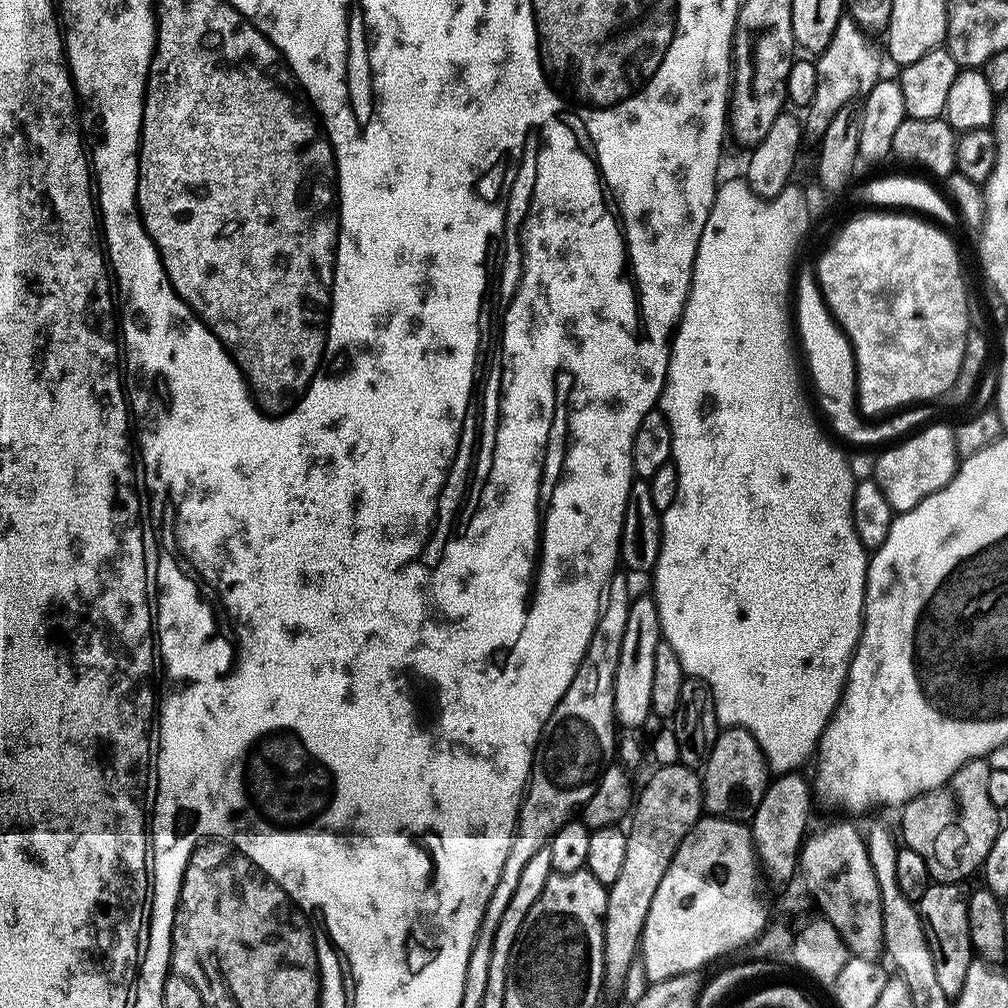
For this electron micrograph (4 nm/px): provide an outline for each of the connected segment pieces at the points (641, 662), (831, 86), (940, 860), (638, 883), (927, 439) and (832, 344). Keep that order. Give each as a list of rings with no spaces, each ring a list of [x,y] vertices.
[[[637,595],[630,606],[630,618],[626,618],[626,635],[622,638],[622,654],[618,654],[618,670],[614,678],[614,710],[617,721],[625,729],[636,730],[652,716],[650,686],[654,682],[654,650],[662,638],[660,615],[651,595]]]
[[[841,15],[830,42],[824,51],[819,53],[818,59],[815,61],[818,86],[814,94],[814,102],[806,110],[807,135],[809,132],[813,138],[823,136],[826,126],[830,126],[834,114],[838,114],[838,110],[842,110],[842,106],[859,101],[882,78],[882,72],[880,72],[881,49],[879,52],[868,41],[868,36],[864,32],[867,31],[857,24],[851,15]]]
[[[987,759],[968,760],[945,784],[922,792],[903,805],[898,827],[903,847],[922,854],[933,881],[960,884],[983,869],[986,854],[990,854],[990,846],[994,846],[994,838],[998,838],[1002,827],[1001,809],[990,802],[986,790],[991,773]]]
[[[679,762],[662,764],[644,784],[644,789],[634,800],[632,825],[626,831],[626,863],[618,878],[607,885],[606,914],[604,915],[604,960],[612,960],[612,980],[634,963],[638,947],[644,936],[646,914],[654,902],[654,890],[666,874],[678,846],[689,830],[702,819],[704,812],[704,786],[697,769]]]
[[[932,424],[921,432],[913,434],[909,440],[888,448],[876,460],[874,479],[886,494],[886,502],[890,502],[893,513],[909,512],[918,502],[922,502],[930,494],[942,490],[952,481],[958,467],[958,449],[956,433],[944,424]]]
[[[804,270],[796,278],[798,290],[798,314],[796,313],[796,328],[802,338],[808,366],[820,398],[820,404],[825,414],[830,418],[833,428],[844,438],[854,444],[876,444],[891,436],[890,425],[882,424],[876,428],[866,428],[865,421],[858,411],[856,394],[856,363],[851,344],[840,326],[833,320],[827,305],[824,303],[823,292],[820,291],[815,273]]]

